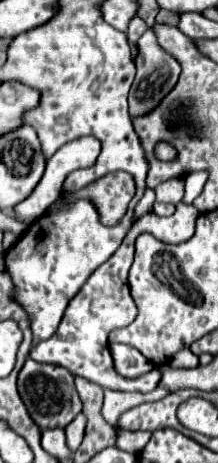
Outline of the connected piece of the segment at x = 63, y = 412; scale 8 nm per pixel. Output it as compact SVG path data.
M26 359L22 371L18 373L18 393L40 429L66 427L80 413L80 399L74 389L74 375L60 365L38 363L34 359Z

